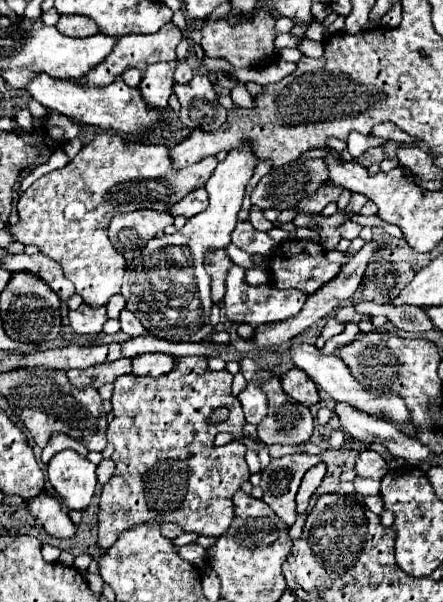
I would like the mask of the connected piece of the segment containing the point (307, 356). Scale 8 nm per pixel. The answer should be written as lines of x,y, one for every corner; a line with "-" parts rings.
293,343
291,349
287,351
289,359
293,361
295,367
303,369
319,389
323,389
325,393
329,393
331,399
335,401
345,401
353,407
357,407
359,411
365,411
369,415
379,415
379,413
387,413
391,421
399,421
399,423
405,423
409,421
409,411
403,403
403,399
395,393
387,393
387,395
371,395
369,391
365,391
355,379
353,375
349,373
349,369
345,367
345,363
341,359
337,359
337,355
323,355
315,345
299,345
299,343

